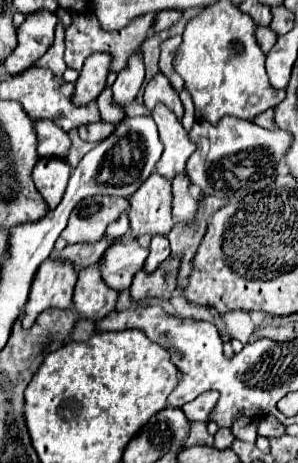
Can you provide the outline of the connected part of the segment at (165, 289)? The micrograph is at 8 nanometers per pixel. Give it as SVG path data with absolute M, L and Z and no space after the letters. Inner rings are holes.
M170 254L164 264L160 264L154 272L140 270L130 286L130 294L134 300L150 300L150 298L170 298L176 290L176 278L180 268L180 256Z

